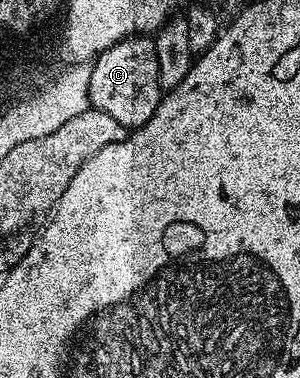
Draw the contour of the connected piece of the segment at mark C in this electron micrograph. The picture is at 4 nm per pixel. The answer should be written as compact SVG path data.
M135 36L112 44L112 48L93 59L89 72L91 107L108 112L108 116L122 126L137 128L144 125L162 103L164 91L160 84L160 64L156 64L156 48L149 37Z

